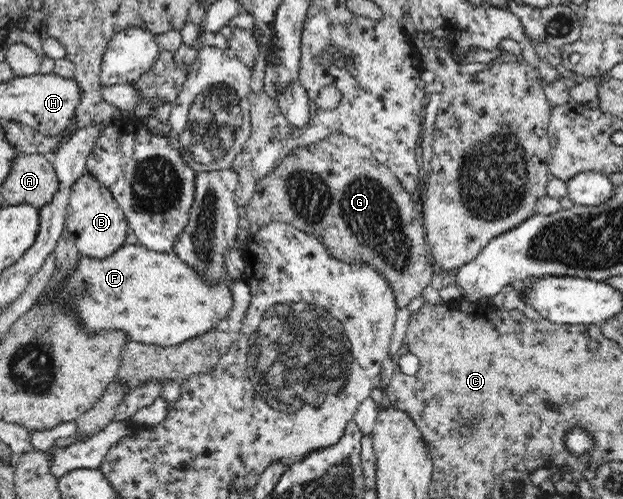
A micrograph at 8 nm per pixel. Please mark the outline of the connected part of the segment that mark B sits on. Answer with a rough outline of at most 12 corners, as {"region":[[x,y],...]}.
{"region":[[86,171],[71,188],[65,228],[80,255],[104,258],[129,224]]}

